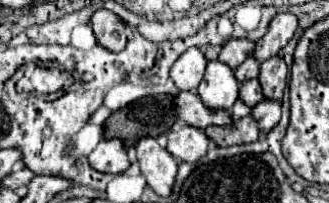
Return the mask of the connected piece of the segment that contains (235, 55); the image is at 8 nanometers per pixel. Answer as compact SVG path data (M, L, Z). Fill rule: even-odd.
M231 38L227 40L227 44L221 48L219 60L229 64L233 70L247 58L253 54L255 42L253 40L241 40L241 38Z

